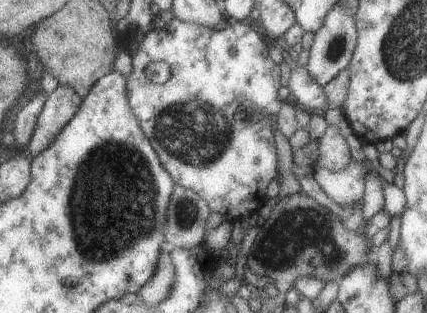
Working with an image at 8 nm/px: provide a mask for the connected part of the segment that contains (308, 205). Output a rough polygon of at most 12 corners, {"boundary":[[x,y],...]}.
{"boundary":[[284,192],[244,267],[283,296],[370,261],[361,228]]}

